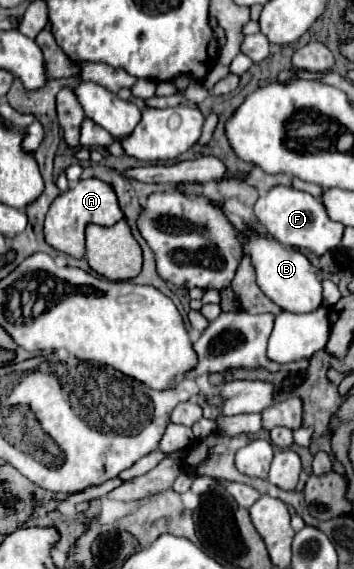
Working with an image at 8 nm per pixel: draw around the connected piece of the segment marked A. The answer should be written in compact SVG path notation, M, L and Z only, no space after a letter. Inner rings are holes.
M92 177L92 179L80 179L72 189L60 193L52 205L50 211L46 215L46 225L44 225L44 235L48 239L48 243L62 251L68 253L76 259L84 257L84 227L88 223L96 223L96 225L104 225L110 227L116 221L120 221L124 217L122 209L118 207L118 197L112 189L112 185Z

